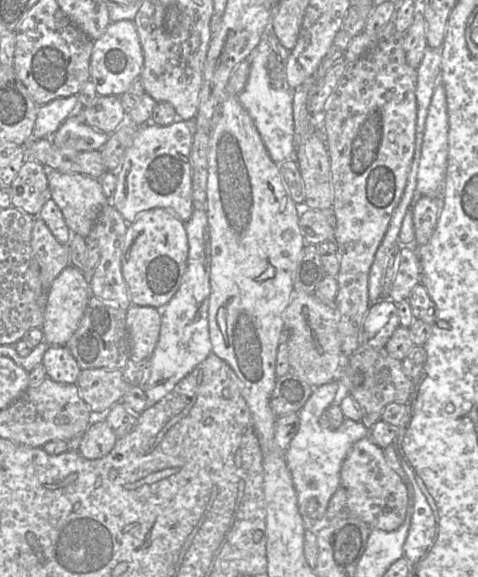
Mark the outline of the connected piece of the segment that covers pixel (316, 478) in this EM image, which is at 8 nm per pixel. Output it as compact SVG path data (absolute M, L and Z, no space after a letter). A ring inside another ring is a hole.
M337 380L315 387L298 412L300 427L285 451L285 460L297 494L299 512L308 530L316 530L323 522L328 503L341 484L340 471L350 448L356 441L369 436L370 429L367 429L362 422L347 418L344 418L344 422L336 430L324 429L319 425L322 413L333 403L340 405L340 401L347 393L349 391L341 391L341 385ZM311 498L318 501L317 519L319 521L312 520L307 514L306 504Z

